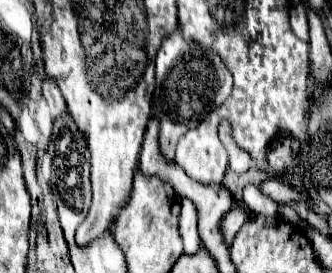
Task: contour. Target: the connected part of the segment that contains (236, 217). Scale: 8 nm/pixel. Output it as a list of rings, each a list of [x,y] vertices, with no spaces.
[[[238,206],[238,208],[232,208],[228,214],[226,214],[226,238],[224,242],[228,246],[232,246],[232,240],[236,236],[236,232],[244,226],[244,222],[248,220],[248,208],[246,206]]]

